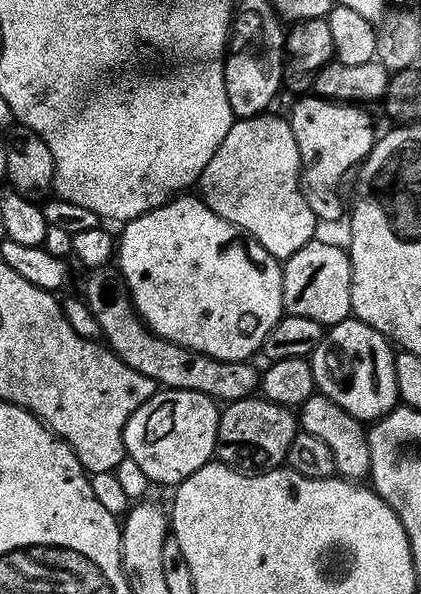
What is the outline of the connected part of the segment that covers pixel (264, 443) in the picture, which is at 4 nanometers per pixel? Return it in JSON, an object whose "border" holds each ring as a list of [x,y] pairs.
{"border":[[[262,395],[228,401],[219,414],[214,456],[240,471],[277,469],[286,462],[289,443],[293,443],[296,432],[296,414],[286,405],[273,403]]]}

